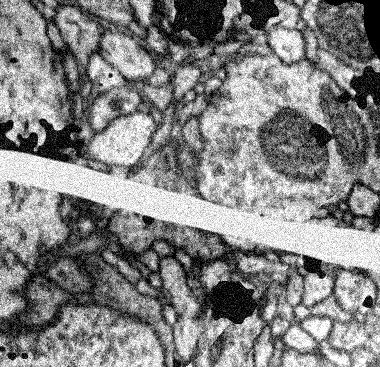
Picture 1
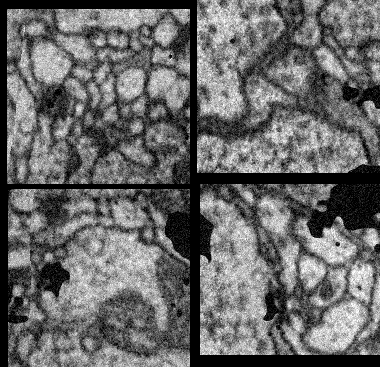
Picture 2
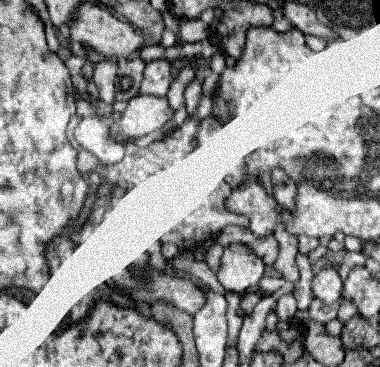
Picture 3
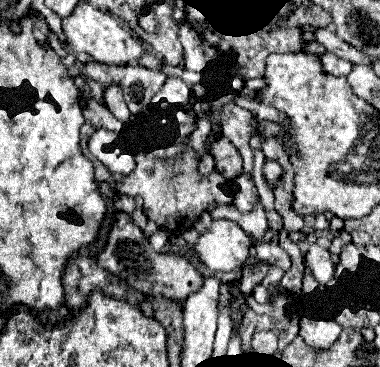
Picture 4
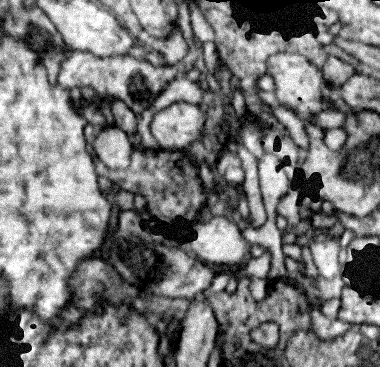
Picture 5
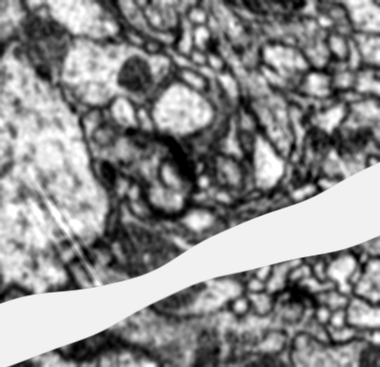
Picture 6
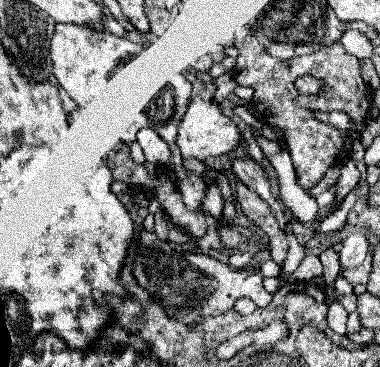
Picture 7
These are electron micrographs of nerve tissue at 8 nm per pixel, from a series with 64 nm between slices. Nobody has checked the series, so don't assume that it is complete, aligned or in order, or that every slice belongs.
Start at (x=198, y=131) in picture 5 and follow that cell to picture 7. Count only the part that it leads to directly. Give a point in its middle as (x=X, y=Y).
(x=204, y=130)

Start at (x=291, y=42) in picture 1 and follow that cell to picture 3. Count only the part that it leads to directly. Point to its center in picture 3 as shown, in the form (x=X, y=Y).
(x=304, y=18)

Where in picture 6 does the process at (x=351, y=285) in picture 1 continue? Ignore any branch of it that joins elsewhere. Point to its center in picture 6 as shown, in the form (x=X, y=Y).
(x=379, y=276)

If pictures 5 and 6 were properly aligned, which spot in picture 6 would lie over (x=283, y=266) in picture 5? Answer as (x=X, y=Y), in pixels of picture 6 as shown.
(x=292, y=285)

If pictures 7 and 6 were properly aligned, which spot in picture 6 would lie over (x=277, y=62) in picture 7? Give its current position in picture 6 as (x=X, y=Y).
(x=249, y=28)

